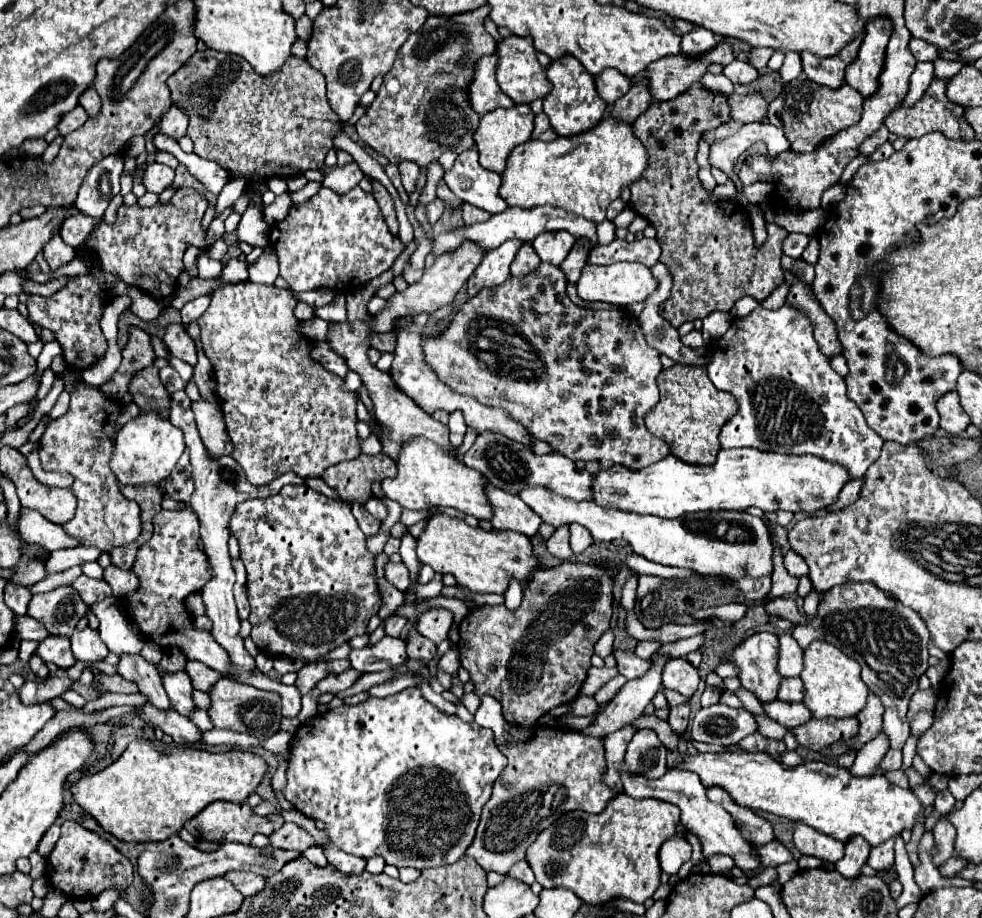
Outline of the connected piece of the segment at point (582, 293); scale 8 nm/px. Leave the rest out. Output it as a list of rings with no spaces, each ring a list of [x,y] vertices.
[[[619,261],[611,265],[587,265],[581,279],[577,281],[577,293],[585,301],[605,301],[615,305],[631,305],[645,301],[651,293],[657,291],[657,279],[651,269],[643,263]]]

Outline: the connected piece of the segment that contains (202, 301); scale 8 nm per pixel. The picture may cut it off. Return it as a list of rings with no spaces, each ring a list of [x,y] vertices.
[[[202,295],[197,299],[188,302],[180,311],[182,323],[189,324],[194,320],[197,320],[209,306],[211,301],[210,295]]]

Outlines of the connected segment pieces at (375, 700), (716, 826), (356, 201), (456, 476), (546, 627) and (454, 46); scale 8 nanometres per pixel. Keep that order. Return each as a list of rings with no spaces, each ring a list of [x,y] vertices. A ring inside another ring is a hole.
[[[417,687],[403,689],[391,697],[379,699],[379,697],[369,697],[365,703],[359,705],[341,705],[337,709],[329,709],[323,715],[315,715],[313,719],[301,723],[299,731],[295,733],[293,745],[291,745],[291,763],[287,769],[287,787],[283,789],[283,795],[289,799],[289,803],[307,815],[309,819],[319,819],[325,823],[325,831],[329,839],[343,851],[357,855],[357,857],[373,857],[381,855],[389,865],[395,867],[415,867],[415,869],[427,869],[427,867],[441,867],[447,863],[455,863],[461,859],[467,851],[467,847],[475,839],[475,829],[481,817],[483,805],[489,801],[489,795],[493,791],[493,783],[497,775],[505,769],[505,755],[499,751],[495,743],[495,735],[491,729],[483,729],[477,723],[465,723],[457,715],[447,715],[427,703]]]
[[[621,767],[621,779],[623,779],[623,787],[627,791],[627,795],[633,797],[653,797],[653,799],[661,799],[661,801],[669,801],[673,805],[677,805],[681,809],[681,817],[685,819],[685,833],[695,835],[701,841],[701,853],[703,853],[703,863],[707,863],[709,857],[713,855],[729,855],[735,859],[735,865],[741,867],[749,877],[757,873],[759,869],[759,859],[751,853],[751,845],[741,837],[741,833],[735,829],[735,823],[731,819],[731,815],[717,803],[709,801],[705,795],[705,787],[699,779],[699,775],[695,775],[693,771],[681,771],[671,767],[661,779],[649,781],[645,777],[633,777],[629,775],[627,767]]]
[[[359,185],[343,195],[329,191],[327,187],[321,187],[315,197],[311,197],[301,205],[293,205],[289,215],[281,223],[271,227],[269,241],[271,247],[277,251],[281,277],[289,283],[289,289],[293,289],[295,293],[319,287],[329,287],[333,291],[343,291],[343,293],[355,291],[357,287],[365,285],[373,277],[379,277],[383,271],[387,271],[401,255],[401,251],[405,251],[407,247],[397,235],[389,233],[373,193],[363,191]]]
[[[425,437],[409,439],[401,445],[397,457],[397,477],[387,477],[381,481],[381,491],[385,497],[397,501],[405,509],[425,509],[425,507],[455,507],[465,515],[477,519],[491,519],[491,505],[483,493],[483,477],[479,471],[469,469],[463,461],[445,453],[433,441]]]
[[[563,563],[559,567],[553,569],[541,569],[537,571],[523,587],[523,601],[515,611],[509,611],[505,605],[483,605],[483,607],[475,607],[467,613],[467,617],[461,621],[459,625],[459,633],[461,633],[461,643],[459,643],[459,655],[461,655],[461,667],[465,667],[471,675],[471,683],[475,685],[475,695],[491,695],[495,697],[501,705],[503,705],[503,717],[507,723],[511,725],[519,725],[519,727],[533,727],[537,725],[537,719],[545,713],[549,713],[553,707],[557,705],[569,705],[575,701],[575,697],[579,695],[583,681],[587,677],[587,669],[591,667],[591,655],[593,655],[593,645],[597,643],[597,639],[609,629],[611,623],[611,605],[613,605],[613,579],[599,567],[591,567],[591,565],[581,565],[581,563]]]
[[[483,5],[453,17],[427,17],[425,25],[409,35],[395,65],[385,75],[385,81],[397,75],[401,89],[391,93],[383,83],[375,101],[355,125],[367,145],[387,147],[389,161],[395,165],[409,159],[417,161],[419,167],[429,167],[445,151],[463,153],[475,147],[473,133],[479,127],[481,115],[471,109],[469,85],[473,83],[477,61],[497,51],[495,39],[483,27],[487,15],[489,9]]]

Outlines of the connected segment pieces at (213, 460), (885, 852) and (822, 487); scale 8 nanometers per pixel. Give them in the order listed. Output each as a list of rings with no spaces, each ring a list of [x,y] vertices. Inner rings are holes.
[[[175,391],[171,395],[171,409],[169,409],[169,421],[177,427],[183,429],[185,433],[185,443],[191,451],[191,465],[193,465],[193,481],[195,481],[195,491],[191,495],[191,509],[197,513],[199,523],[201,523],[201,541],[205,545],[205,555],[209,559],[211,565],[211,573],[213,577],[207,581],[207,585],[201,589],[203,595],[203,605],[205,605],[205,615],[213,621],[213,629],[211,635],[213,639],[227,649],[227,653],[231,655],[231,663],[233,663],[233,673],[231,677],[241,681],[241,683],[249,683],[257,689],[271,689],[275,693],[279,693],[281,689],[281,681],[273,681],[267,675],[263,675],[257,667],[255,667],[255,659],[245,651],[243,647],[243,639],[239,637],[239,617],[237,617],[237,607],[233,601],[233,583],[235,583],[235,569],[231,563],[231,555],[229,555],[229,529],[227,523],[237,507],[237,503],[245,501],[245,499],[255,499],[255,497],[269,497],[269,495],[277,495],[277,491],[281,491],[281,487],[285,485],[305,485],[305,479],[293,473],[285,473],[281,477],[277,477],[271,485],[263,485],[263,487],[255,487],[245,479],[245,473],[241,471],[241,467],[237,467],[237,461],[233,457],[215,457],[207,451],[207,447],[203,445],[199,431],[197,431],[197,423],[193,419],[193,411],[191,411],[191,399],[185,395],[185,391]]]
[[[887,839],[885,843],[873,847],[871,853],[869,853],[867,865],[873,867],[875,871],[885,869],[885,867],[891,867],[893,865],[893,845],[895,845],[895,841],[893,839]]]
[[[739,447],[721,449],[713,465],[691,465],[675,455],[667,455],[663,461],[637,471],[613,465],[595,475],[591,501],[607,509],[659,515],[667,519],[695,511],[745,511],[751,505],[765,513],[777,509],[813,513],[831,505],[845,481],[849,481],[847,471],[821,457],[779,455],[757,451],[753,447]]]

